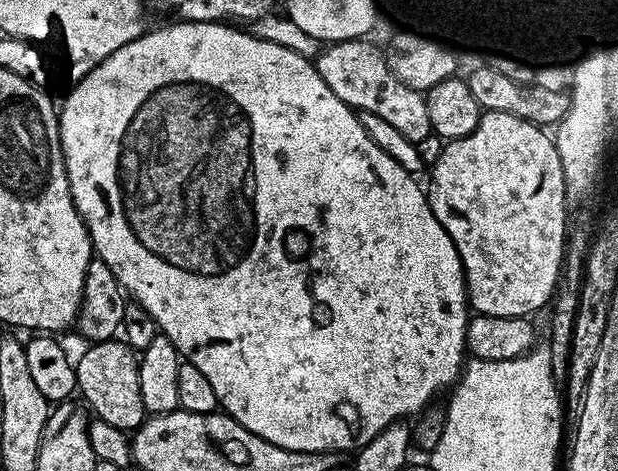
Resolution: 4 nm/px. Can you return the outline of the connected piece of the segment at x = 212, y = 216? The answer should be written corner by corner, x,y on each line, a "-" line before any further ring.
178,19
177,24
169,24
166,28
157,28
146,31
139,38
127,42
127,46
119,46
115,54
103,58
95,70
91,70
76,81
68,89
65,101
59,104
57,125
59,126
59,138
61,139
61,153
67,166
67,182
71,186
71,198
75,202
75,210
83,218
83,222
89,231
89,237
93,243
96,259
107,264
107,269
115,276
122,289
131,297
132,303
142,307
154,320
157,331
173,343
178,356
184,363
196,366
211,382
215,389
215,398
218,405
231,418
238,420
251,434
259,434
267,442
275,442
275,446
283,446
287,450
303,450
304,452
336,452
338,454
356,453
358,448
367,446
371,438
379,434
391,422
402,418
410,418
416,412
421,412
433,396
441,391
452,389
461,375
463,365
467,360
465,347
465,334
469,325
471,309
469,298
465,294
465,271
459,258
459,250
455,250
455,242
443,230
439,218
429,205
429,198
424,187
417,185
418,177
408,172
390,154
384,152
368,136
368,130
360,124
358,113
349,105
345,104
333,93
331,86
323,82
323,78
317,72
317,65
310,57
301,56
287,46
276,45
275,42
264,41
249,30
240,32
240,27
229,22
195,22
194,20

